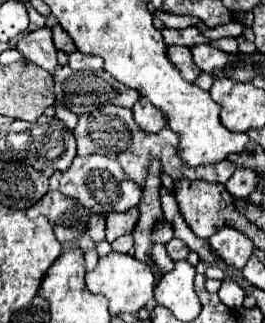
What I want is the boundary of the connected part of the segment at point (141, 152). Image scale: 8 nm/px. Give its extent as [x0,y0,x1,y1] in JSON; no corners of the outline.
[74,106,236,182]

